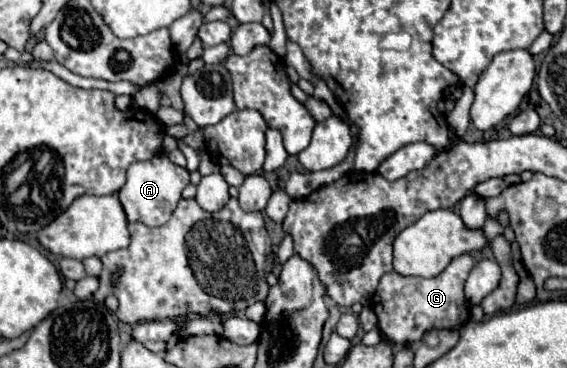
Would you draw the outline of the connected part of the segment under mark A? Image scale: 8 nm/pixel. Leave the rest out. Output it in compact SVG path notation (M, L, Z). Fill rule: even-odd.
M158 154L152 160L134 162L128 168L128 180L124 188L118 192L118 198L124 206L128 222L142 222L146 226L162 226L170 220L178 200L182 198L182 190L188 184L190 184L188 170L172 164L166 154Z

